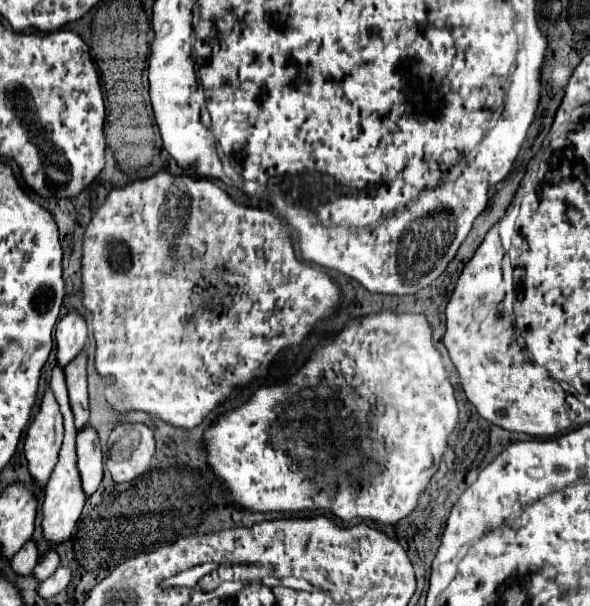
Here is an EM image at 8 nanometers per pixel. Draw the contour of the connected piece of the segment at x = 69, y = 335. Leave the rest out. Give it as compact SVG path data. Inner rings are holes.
M68 309L66 315L58 321L56 325L56 343L58 343L58 365L66 367L78 351L84 349L88 339L88 329L86 329L86 319L76 311Z

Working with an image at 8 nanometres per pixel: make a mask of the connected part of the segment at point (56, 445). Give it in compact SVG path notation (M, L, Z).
M46 387L38 415L28 427L26 441L24 441L28 469L40 485L48 483L48 477L58 461L62 433L64 433L64 427L62 427L62 413L60 413L58 401L52 389Z

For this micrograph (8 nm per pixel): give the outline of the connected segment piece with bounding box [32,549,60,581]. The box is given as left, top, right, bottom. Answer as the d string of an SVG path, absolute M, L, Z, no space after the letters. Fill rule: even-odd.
M50 549L50 551L46 551L46 553L40 557L40 561L38 561L38 565L34 567L32 573L34 573L36 579L44 581L44 579L48 579L48 577L56 571L58 563L60 563L60 557L58 557L56 549Z

